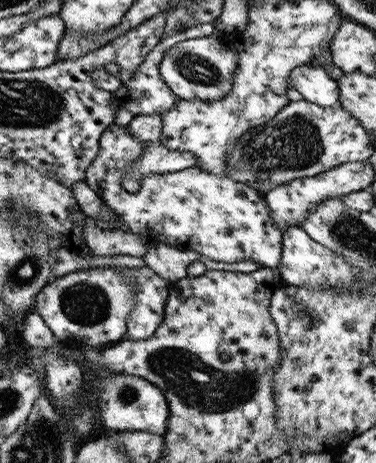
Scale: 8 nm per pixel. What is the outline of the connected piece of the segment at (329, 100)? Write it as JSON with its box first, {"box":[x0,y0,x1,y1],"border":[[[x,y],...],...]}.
{"box":[289,66,341,108],"border":[[[298,66],[290,74],[289,83],[310,103],[335,108],[341,105],[339,85],[323,67]]]}

